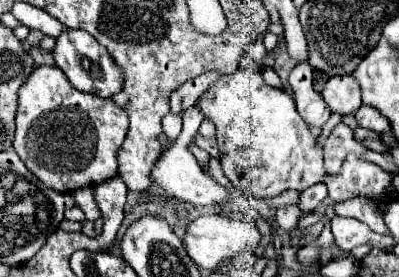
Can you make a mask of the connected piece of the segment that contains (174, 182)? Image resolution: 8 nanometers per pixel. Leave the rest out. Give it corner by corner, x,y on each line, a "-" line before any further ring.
193,103
189,109
183,111
183,131
181,131
181,137
161,155
161,159
157,161
157,165
153,167
153,179
155,179
155,185
161,187
163,191
175,195
177,199
181,201
187,201
195,207
223,207
231,201
231,193
219,185
213,177
209,177
207,173
201,171
201,167
197,165
193,153
187,149
187,143
191,143
191,139
197,135
197,129
203,121
203,113
201,109
197,107
197,103

